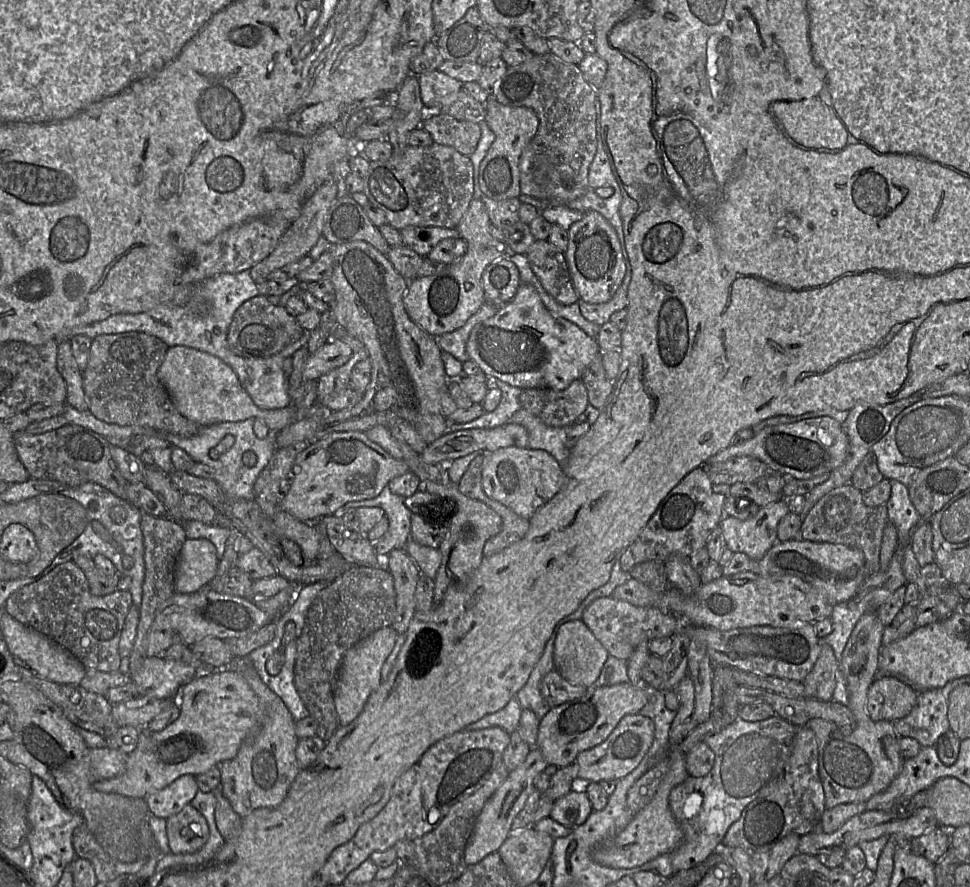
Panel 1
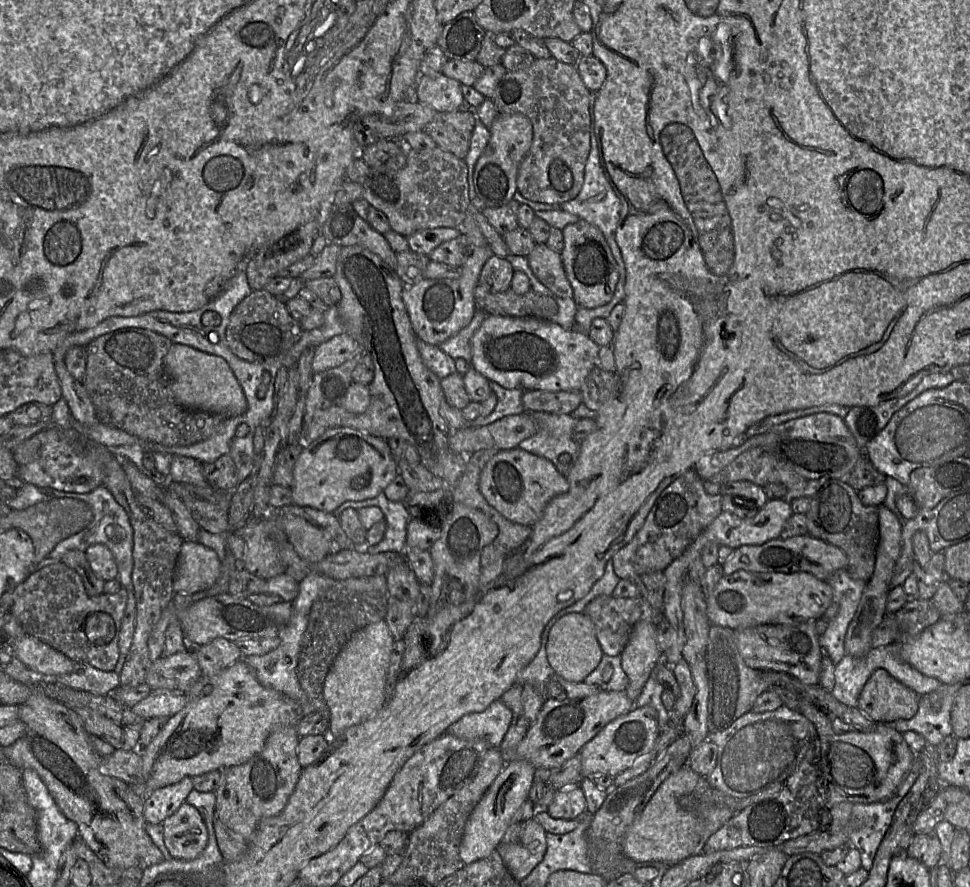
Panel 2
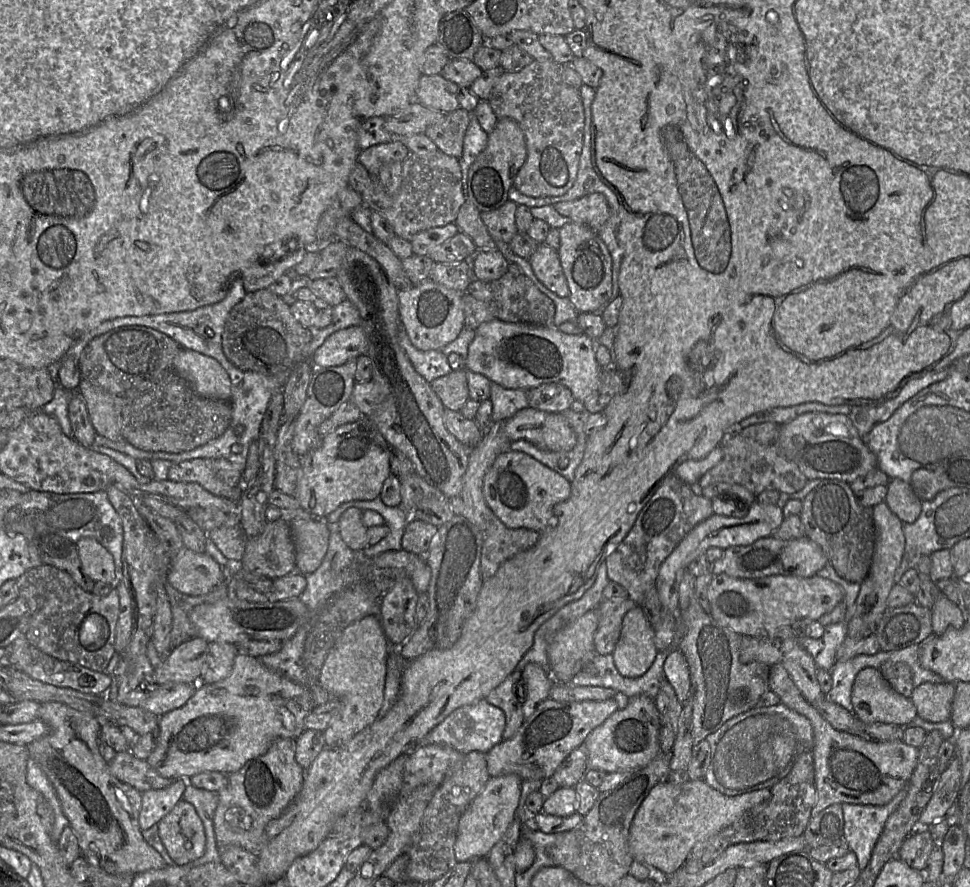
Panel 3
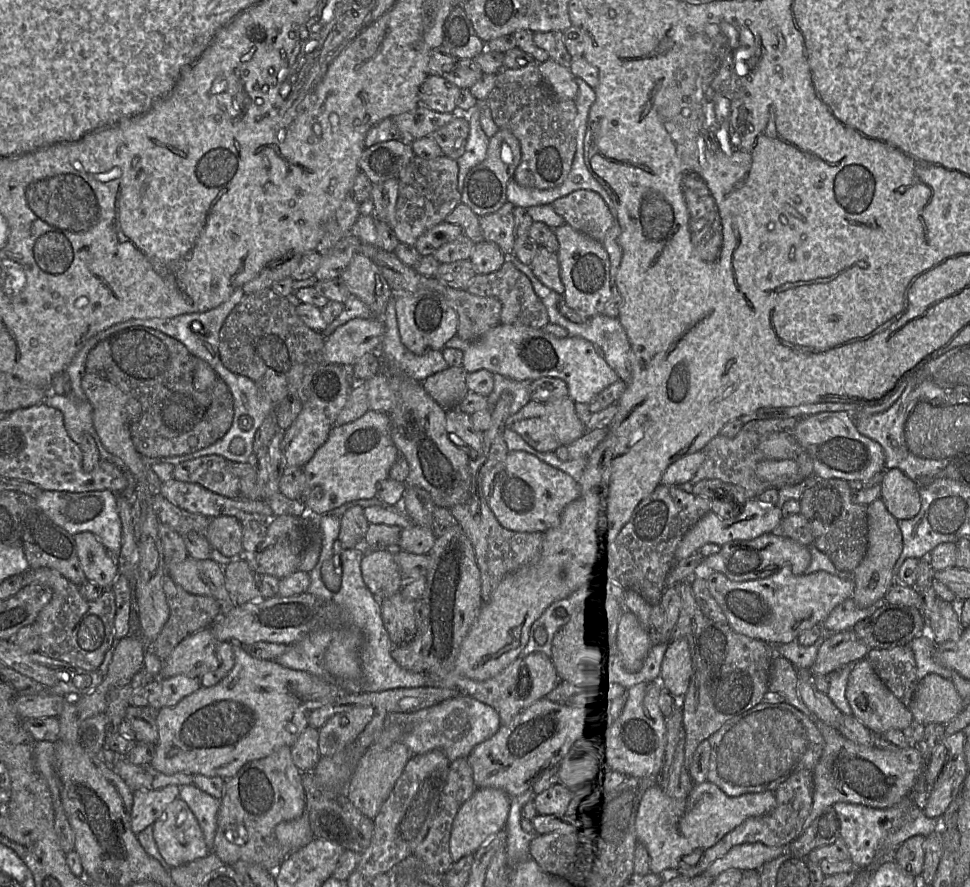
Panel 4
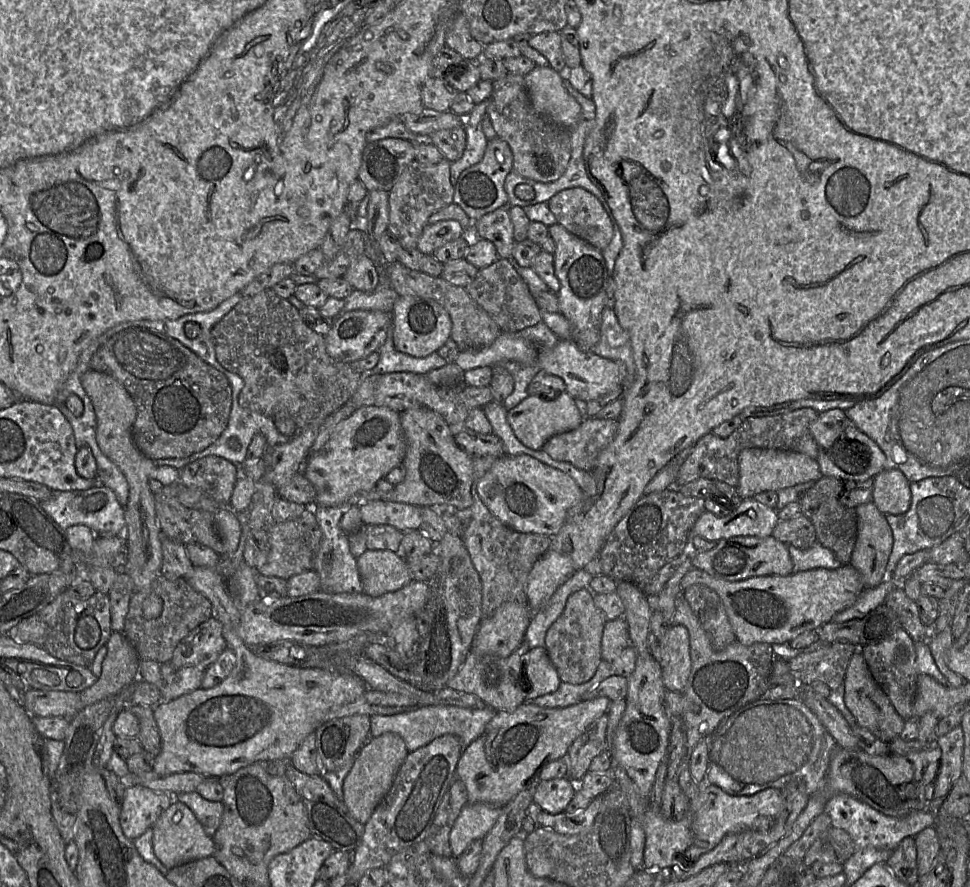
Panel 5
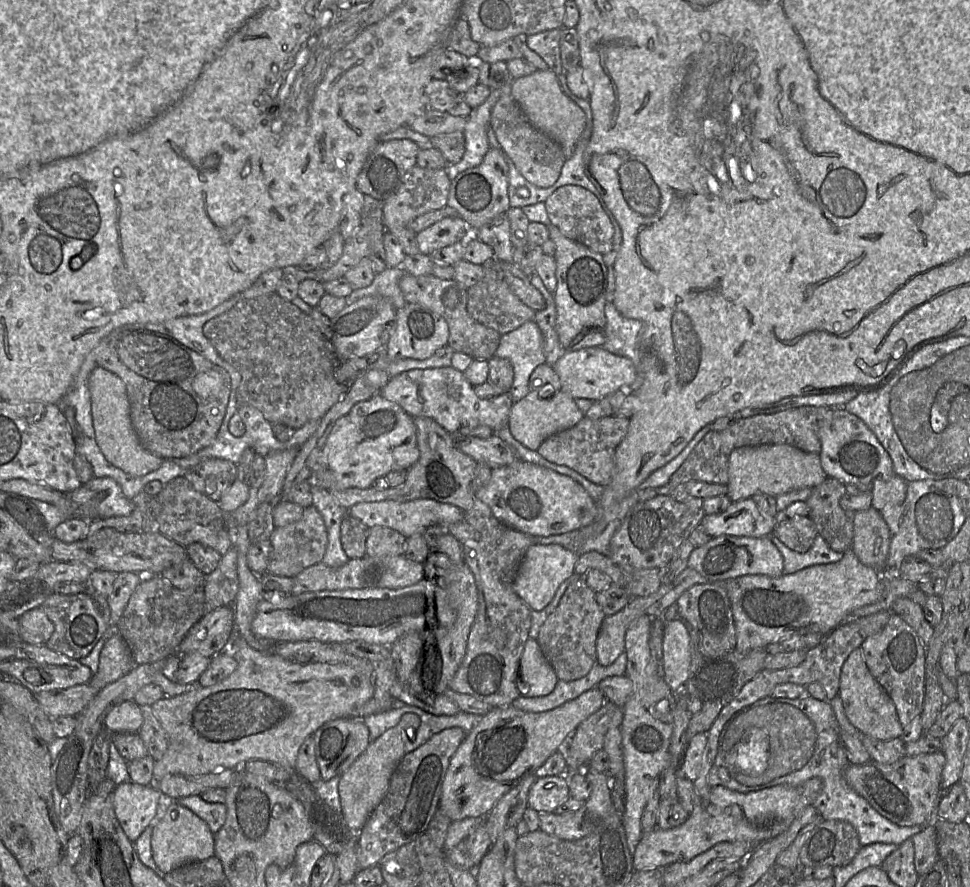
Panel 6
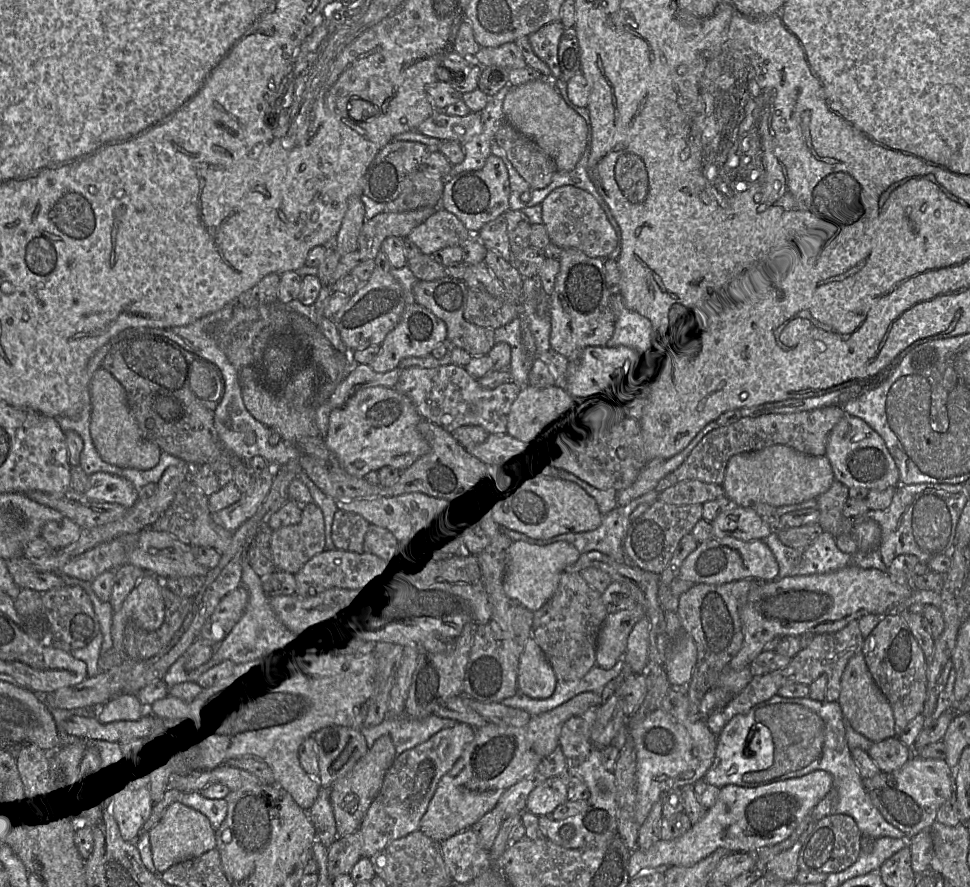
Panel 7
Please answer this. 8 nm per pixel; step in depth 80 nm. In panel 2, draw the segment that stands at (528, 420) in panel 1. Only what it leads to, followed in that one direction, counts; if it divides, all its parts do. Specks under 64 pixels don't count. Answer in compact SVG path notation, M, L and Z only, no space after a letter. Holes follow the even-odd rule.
M529 413L537 432L523 440L519 448L550 460L562 475L567 476L580 453L580 443L572 439L572 431L578 420L571 414ZM562 454L571 455L571 461L562 463Z

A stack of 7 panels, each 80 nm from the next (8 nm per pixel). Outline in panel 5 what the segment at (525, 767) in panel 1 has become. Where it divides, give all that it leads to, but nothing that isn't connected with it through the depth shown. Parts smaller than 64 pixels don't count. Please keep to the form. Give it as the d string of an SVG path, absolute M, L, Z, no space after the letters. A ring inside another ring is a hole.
M467 803L450 832L449 841L453 856L458 858L473 840L483 840L496 823L501 811L502 807Z

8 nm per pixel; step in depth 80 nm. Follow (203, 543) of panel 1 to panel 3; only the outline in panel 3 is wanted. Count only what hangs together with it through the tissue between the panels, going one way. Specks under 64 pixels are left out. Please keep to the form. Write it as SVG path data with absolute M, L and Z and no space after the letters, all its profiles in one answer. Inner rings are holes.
M183 547L171 562L167 581L184 594L198 596L212 591L225 577L225 569L210 555Z

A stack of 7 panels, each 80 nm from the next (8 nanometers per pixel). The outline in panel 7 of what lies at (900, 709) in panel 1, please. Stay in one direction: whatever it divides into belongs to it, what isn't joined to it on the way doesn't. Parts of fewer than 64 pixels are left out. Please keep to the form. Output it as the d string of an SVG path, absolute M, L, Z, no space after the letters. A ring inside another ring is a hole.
M862 652L856 653L849 659L841 676L840 695L837 702L844 719L856 732L872 742L896 736L892 707L875 683Z

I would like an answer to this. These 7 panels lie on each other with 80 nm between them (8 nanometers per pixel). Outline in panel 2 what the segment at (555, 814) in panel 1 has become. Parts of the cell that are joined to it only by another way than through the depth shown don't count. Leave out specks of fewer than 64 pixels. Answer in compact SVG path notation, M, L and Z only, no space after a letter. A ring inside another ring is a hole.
M579 785L556 791L546 811L552 818L573 820L586 813L586 800Z

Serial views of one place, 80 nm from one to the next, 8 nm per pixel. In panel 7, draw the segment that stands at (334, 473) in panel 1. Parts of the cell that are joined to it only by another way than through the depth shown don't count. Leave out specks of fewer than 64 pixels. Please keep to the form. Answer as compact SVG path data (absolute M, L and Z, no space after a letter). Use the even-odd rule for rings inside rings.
M383 386L364 388L350 397L343 407L330 412L325 444L335 454L341 467L352 476L364 478L369 472L378 472L383 467L404 471L430 451L429 444L417 430L421 420L422 417L412 401L394 388Z

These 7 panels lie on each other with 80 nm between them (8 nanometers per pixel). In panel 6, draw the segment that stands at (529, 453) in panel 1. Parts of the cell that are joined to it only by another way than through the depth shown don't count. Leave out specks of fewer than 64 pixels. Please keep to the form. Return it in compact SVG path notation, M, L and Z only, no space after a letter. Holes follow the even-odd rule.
M523 460L492 469L488 483L477 490L477 496L490 507L500 522L534 537L548 537L582 529L592 524L599 515L597 503L579 482Z

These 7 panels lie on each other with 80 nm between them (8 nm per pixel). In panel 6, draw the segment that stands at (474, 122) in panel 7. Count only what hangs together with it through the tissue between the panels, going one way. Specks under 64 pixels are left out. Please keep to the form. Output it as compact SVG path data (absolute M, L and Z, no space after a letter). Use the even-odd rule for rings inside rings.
M427 109L416 117L409 125L414 131L429 138L455 131L463 132L467 123L467 117L453 116L448 112Z

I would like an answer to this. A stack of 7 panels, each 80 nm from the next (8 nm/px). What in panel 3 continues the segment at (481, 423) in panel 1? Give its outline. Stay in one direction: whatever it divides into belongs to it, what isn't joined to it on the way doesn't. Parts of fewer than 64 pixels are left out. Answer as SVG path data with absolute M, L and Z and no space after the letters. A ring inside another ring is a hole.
M491 382L492 422L504 422L518 411L529 406L529 389L507 389L496 382Z

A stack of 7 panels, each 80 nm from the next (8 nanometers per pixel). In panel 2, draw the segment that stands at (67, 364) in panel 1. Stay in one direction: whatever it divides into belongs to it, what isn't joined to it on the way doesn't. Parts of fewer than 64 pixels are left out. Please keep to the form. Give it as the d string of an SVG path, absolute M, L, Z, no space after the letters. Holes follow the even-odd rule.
M64 361L54 362L54 365L61 384L62 397L66 400L72 417L84 426L97 424L99 421L95 407L83 383L68 372Z

